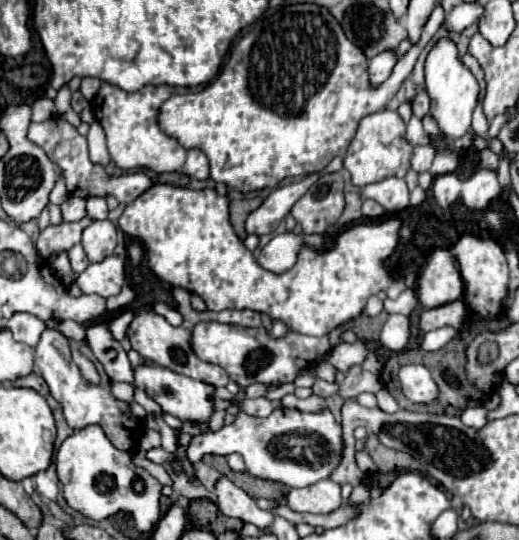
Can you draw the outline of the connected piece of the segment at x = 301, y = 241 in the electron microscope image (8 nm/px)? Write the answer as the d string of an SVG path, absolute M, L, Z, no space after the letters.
M285 232L275 236L257 256L257 264L263 266L265 270L271 270L275 274L287 272L295 260L297 260L297 252L301 250L301 246L313 246L313 248L323 248L323 240L325 236L321 234L293 234L293 232Z

